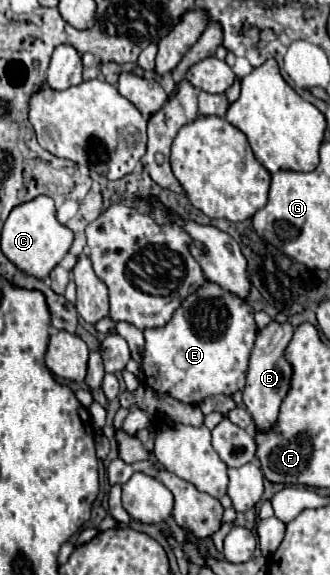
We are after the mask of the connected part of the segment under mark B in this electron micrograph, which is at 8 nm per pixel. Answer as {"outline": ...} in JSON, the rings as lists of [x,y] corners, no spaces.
{"outline":[[[271,322],[267,328],[259,330],[259,334],[257,334],[255,348],[253,348],[251,360],[249,360],[247,384],[243,388],[243,402],[249,410],[249,414],[253,416],[253,424],[255,424],[257,434],[269,432],[277,426],[279,408],[291,390],[293,368],[285,360],[285,350],[291,342],[291,336],[293,336],[293,326],[291,324],[277,324],[277,322]]]}

